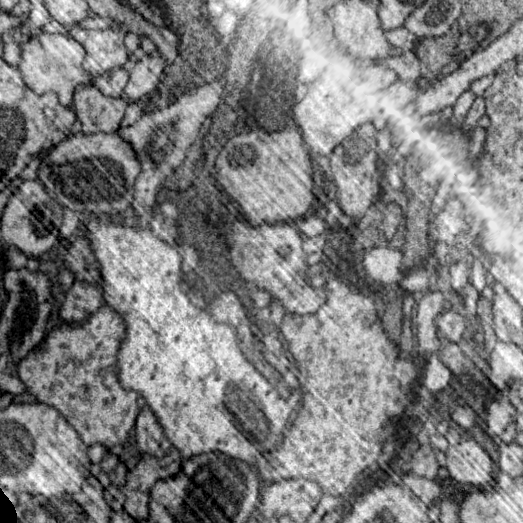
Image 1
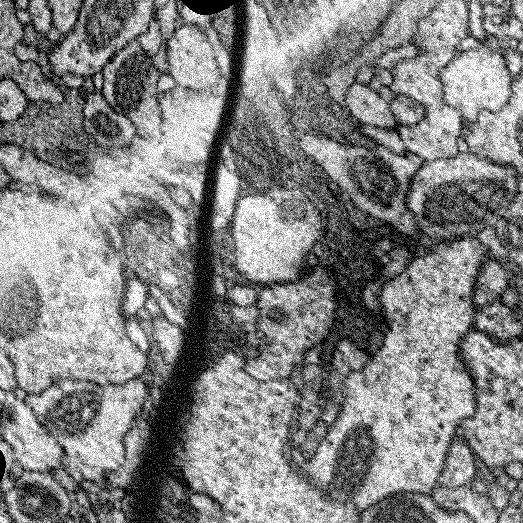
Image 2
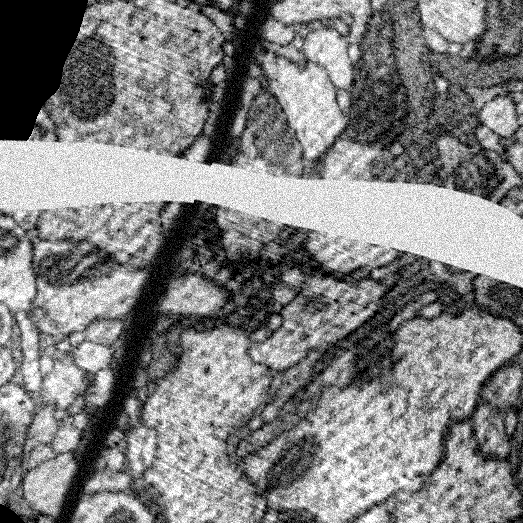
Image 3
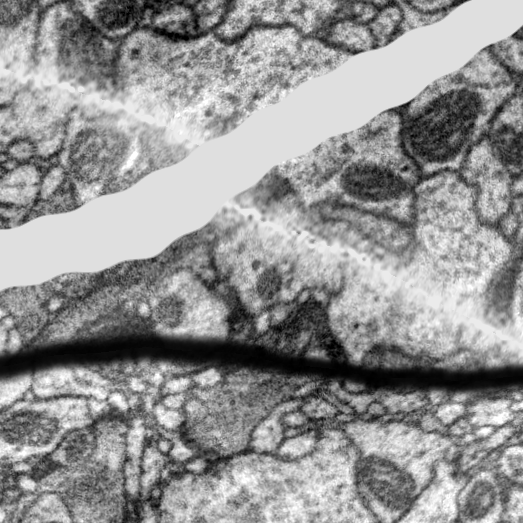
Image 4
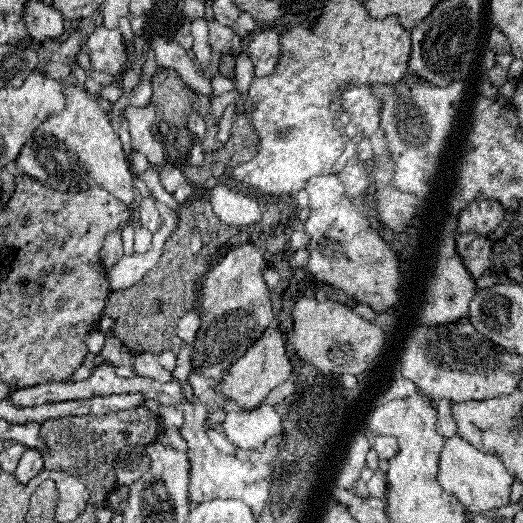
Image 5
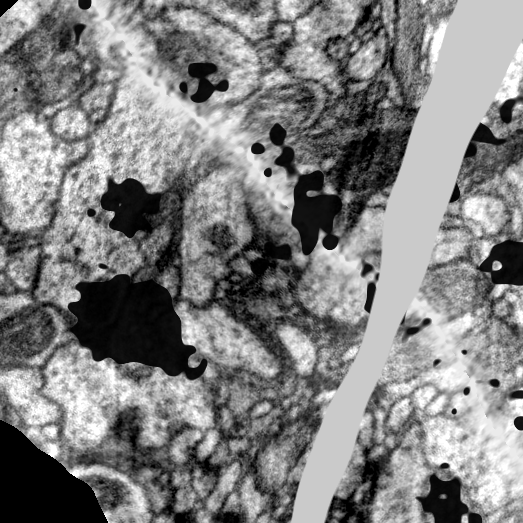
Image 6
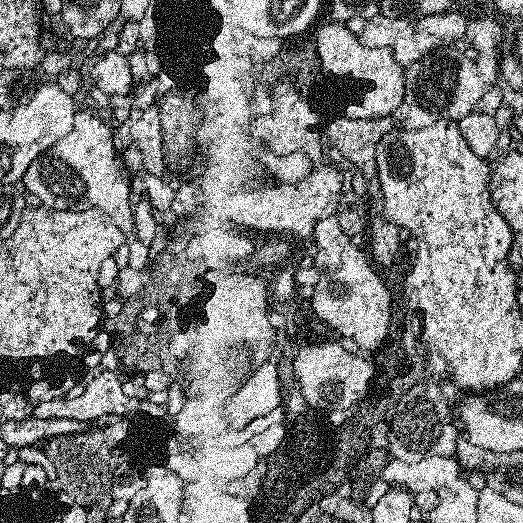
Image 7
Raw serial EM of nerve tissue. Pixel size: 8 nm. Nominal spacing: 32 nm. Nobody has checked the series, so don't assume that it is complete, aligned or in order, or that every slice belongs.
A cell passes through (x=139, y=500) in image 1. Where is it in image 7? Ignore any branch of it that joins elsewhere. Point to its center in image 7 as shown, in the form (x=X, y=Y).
(x=489, y=104)

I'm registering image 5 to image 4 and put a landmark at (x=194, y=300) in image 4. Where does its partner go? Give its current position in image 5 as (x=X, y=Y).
(x=346, y=328)

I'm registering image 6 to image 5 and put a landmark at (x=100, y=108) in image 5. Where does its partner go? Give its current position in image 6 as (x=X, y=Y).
(x=369, y=517)

